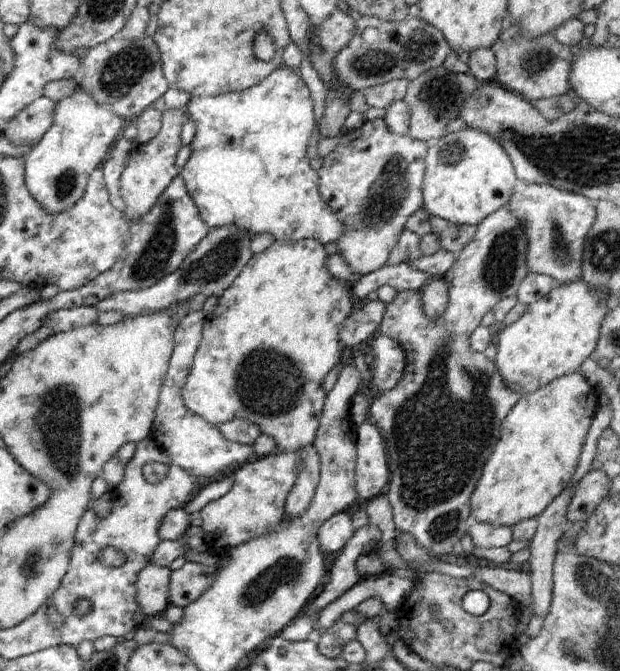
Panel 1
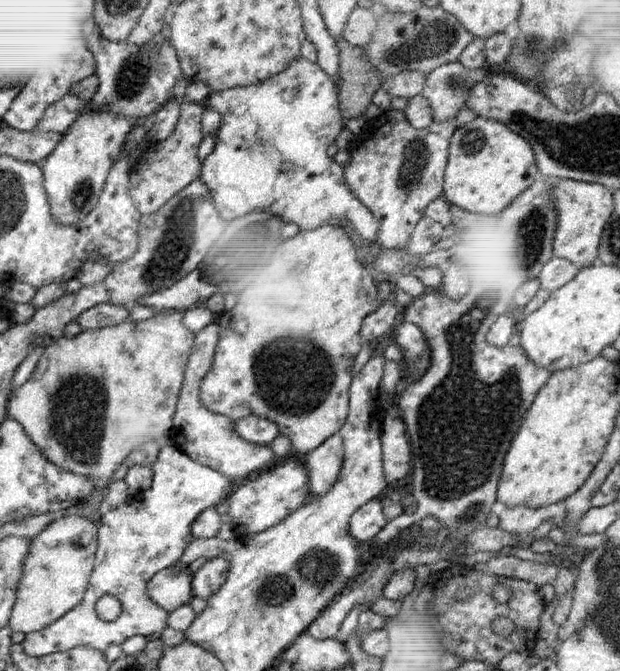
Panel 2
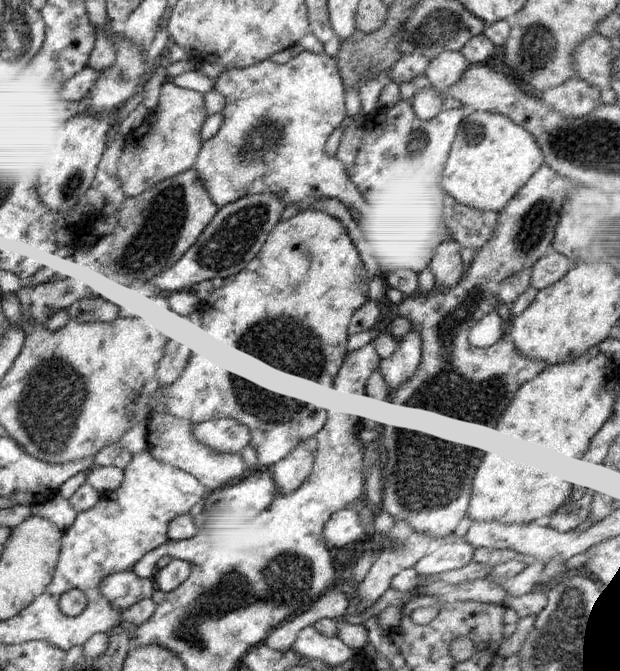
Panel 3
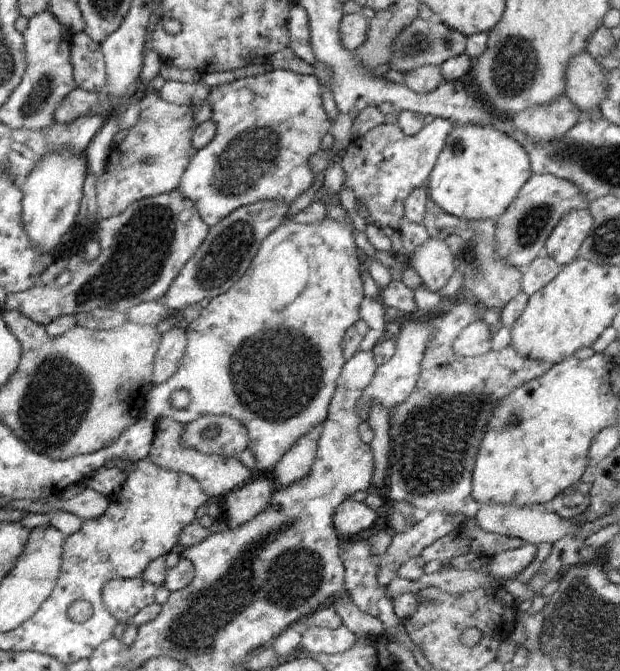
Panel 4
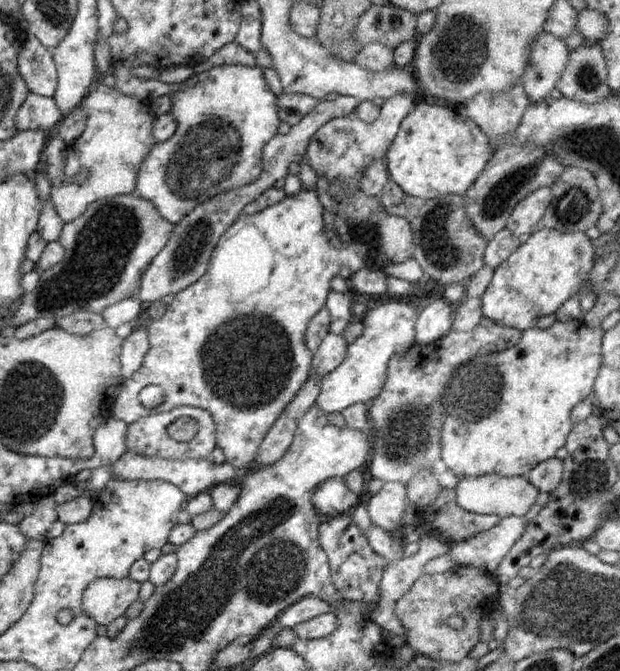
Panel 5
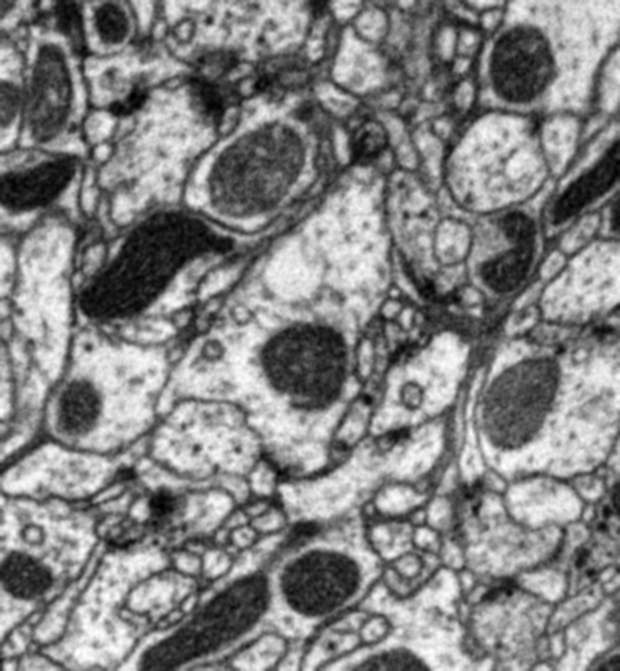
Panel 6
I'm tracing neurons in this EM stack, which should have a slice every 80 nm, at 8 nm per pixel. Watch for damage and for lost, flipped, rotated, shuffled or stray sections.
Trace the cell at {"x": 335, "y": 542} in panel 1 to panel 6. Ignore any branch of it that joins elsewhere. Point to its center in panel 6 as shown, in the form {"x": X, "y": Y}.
{"x": 394, "y": 501}

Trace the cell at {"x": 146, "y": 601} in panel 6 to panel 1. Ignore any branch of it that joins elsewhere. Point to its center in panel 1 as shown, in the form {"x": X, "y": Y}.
{"x": 153, "y": 583}

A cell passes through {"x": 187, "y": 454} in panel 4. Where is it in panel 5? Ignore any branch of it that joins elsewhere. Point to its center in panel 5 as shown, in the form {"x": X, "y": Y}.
{"x": 233, "y": 580}

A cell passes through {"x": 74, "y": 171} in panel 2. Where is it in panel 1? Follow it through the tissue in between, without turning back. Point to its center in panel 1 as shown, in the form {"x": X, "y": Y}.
{"x": 58, "y": 168}

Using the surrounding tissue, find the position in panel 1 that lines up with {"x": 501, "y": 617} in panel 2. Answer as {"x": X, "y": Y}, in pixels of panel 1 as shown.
{"x": 473, "y": 626}

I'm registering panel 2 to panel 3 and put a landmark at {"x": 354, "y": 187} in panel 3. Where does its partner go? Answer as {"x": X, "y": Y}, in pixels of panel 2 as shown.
{"x": 359, "y": 196}

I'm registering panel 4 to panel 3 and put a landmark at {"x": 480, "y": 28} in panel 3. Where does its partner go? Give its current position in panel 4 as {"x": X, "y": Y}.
{"x": 458, "y": 45}

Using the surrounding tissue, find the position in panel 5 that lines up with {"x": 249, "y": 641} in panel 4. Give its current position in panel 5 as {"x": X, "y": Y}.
{"x": 235, "y": 635}

